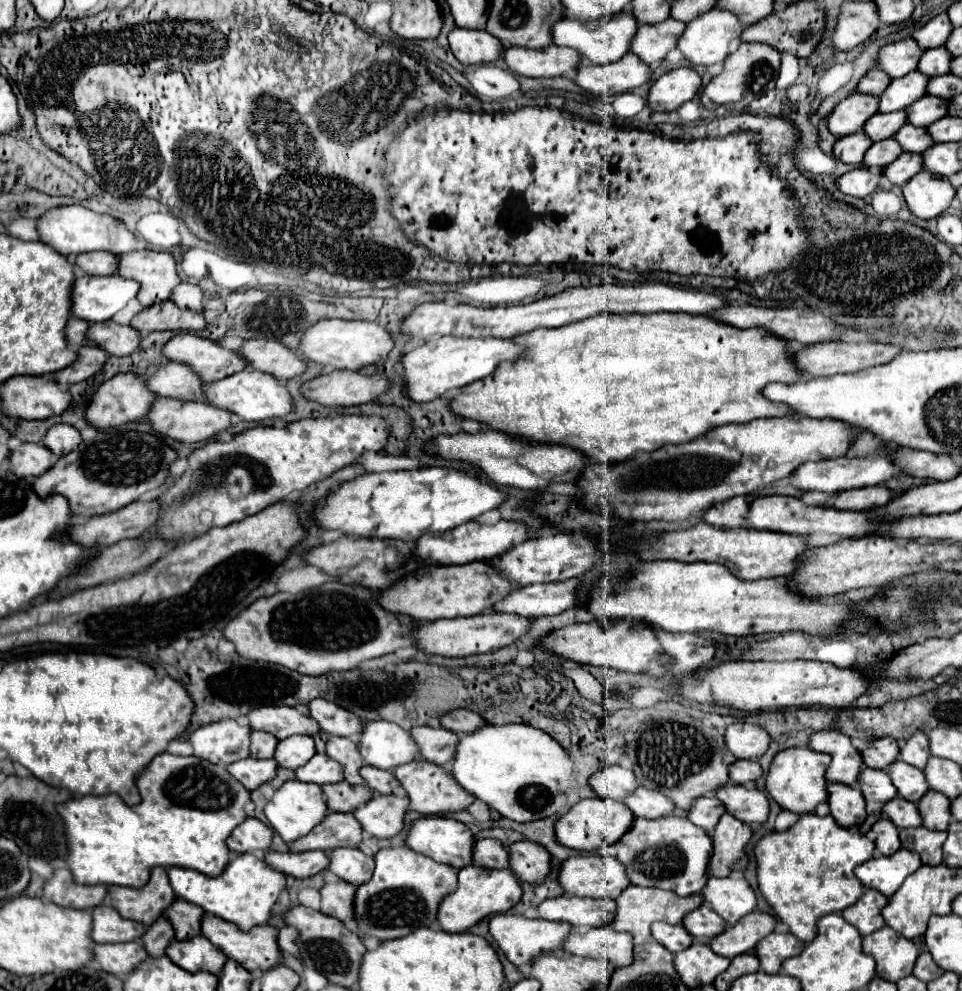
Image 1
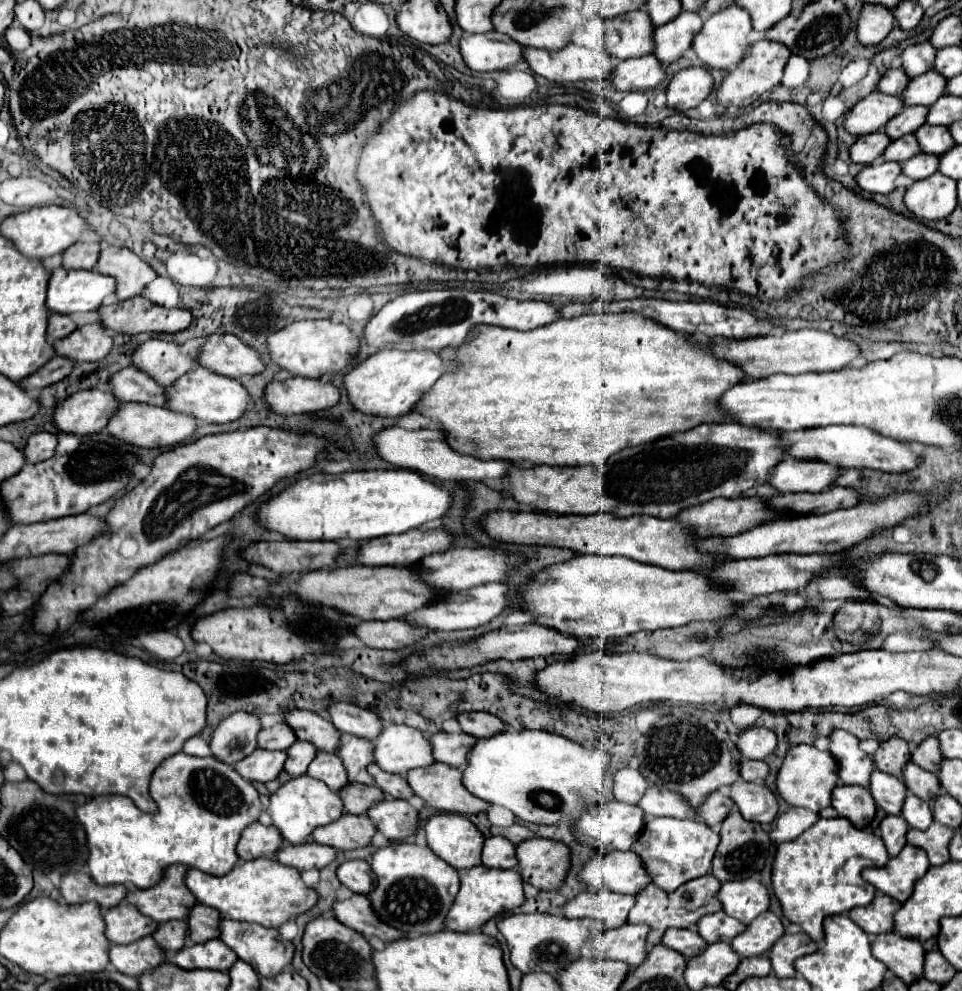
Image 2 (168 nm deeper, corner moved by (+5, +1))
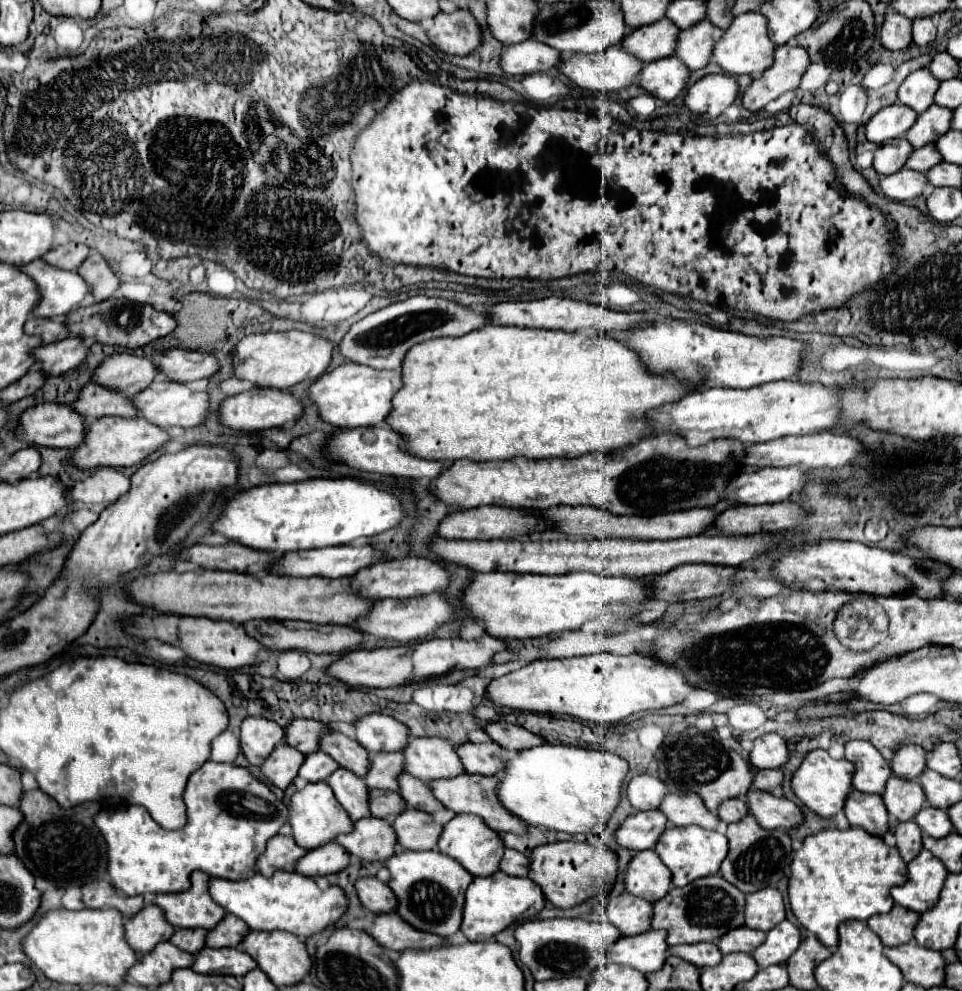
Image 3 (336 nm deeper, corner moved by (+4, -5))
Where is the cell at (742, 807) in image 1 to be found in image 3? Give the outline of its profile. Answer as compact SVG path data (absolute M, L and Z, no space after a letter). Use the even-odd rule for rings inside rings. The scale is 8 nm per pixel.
M750 790L748 808L764 828L792 830L804 822L802 810L784 796L774 796L770 792Z

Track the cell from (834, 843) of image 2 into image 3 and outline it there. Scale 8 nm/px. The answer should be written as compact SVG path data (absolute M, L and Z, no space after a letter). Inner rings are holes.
M852 826L850 830L822 830L818 834L808 836L804 840L804 846L794 852L794 860L790 868L792 868L792 878L788 884L788 896L790 896L792 912L808 932L818 934L818 940L832 950L838 946L840 922L846 920L866 922L870 916L888 914L894 906L890 888L902 886L908 876L906 862L900 858L896 846L888 846L882 838L872 836L856 826Z

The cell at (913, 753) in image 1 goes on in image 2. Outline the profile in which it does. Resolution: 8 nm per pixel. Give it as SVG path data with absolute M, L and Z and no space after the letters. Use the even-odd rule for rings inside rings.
M929 736L927 740L923 740L911 752L911 762L915 762L917 766L921 766L923 770L929 770L929 772L935 772L939 768L941 758L943 756L939 752L939 742L935 736Z

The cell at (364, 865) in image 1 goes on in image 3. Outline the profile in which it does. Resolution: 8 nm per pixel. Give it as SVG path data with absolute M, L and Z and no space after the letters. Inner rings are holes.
M360 878L356 882L356 892L364 908L372 914L396 912L396 896L392 890L388 890L388 884L380 882L378 878Z

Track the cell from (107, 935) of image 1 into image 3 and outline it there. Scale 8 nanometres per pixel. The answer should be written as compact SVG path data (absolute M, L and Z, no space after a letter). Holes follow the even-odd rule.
M144 906L134 918L126 920L128 942L140 954L150 952L158 942L170 940L174 930L176 928L166 920L158 906Z

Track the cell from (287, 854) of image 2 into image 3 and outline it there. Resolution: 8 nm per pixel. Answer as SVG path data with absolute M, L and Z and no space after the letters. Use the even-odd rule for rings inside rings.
M330 842L310 850L304 858L296 862L294 870L304 876L326 876L344 870L348 864L350 864L350 854L344 848L340 848L340 844Z

